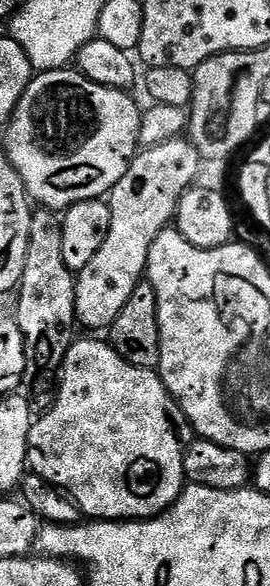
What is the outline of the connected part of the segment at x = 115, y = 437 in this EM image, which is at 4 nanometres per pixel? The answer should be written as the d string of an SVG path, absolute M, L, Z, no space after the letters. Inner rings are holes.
M91 338L95 340L76 339L68 349L62 362L62 369L57 376L57 391L51 407L32 423L29 430L29 454L27 462L30 471L36 476L45 478L47 484L62 490L70 496L78 506L84 517L96 520L149 520L153 516L160 516L166 512L175 499L180 496L185 487L183 474L183 453L187 451L189 441L193 436L193 429L187 423L185 414L179 408L179 403L169 394L165 382L160 378L158 371L153 368L133 366L117 354L110 343L103 338Z

